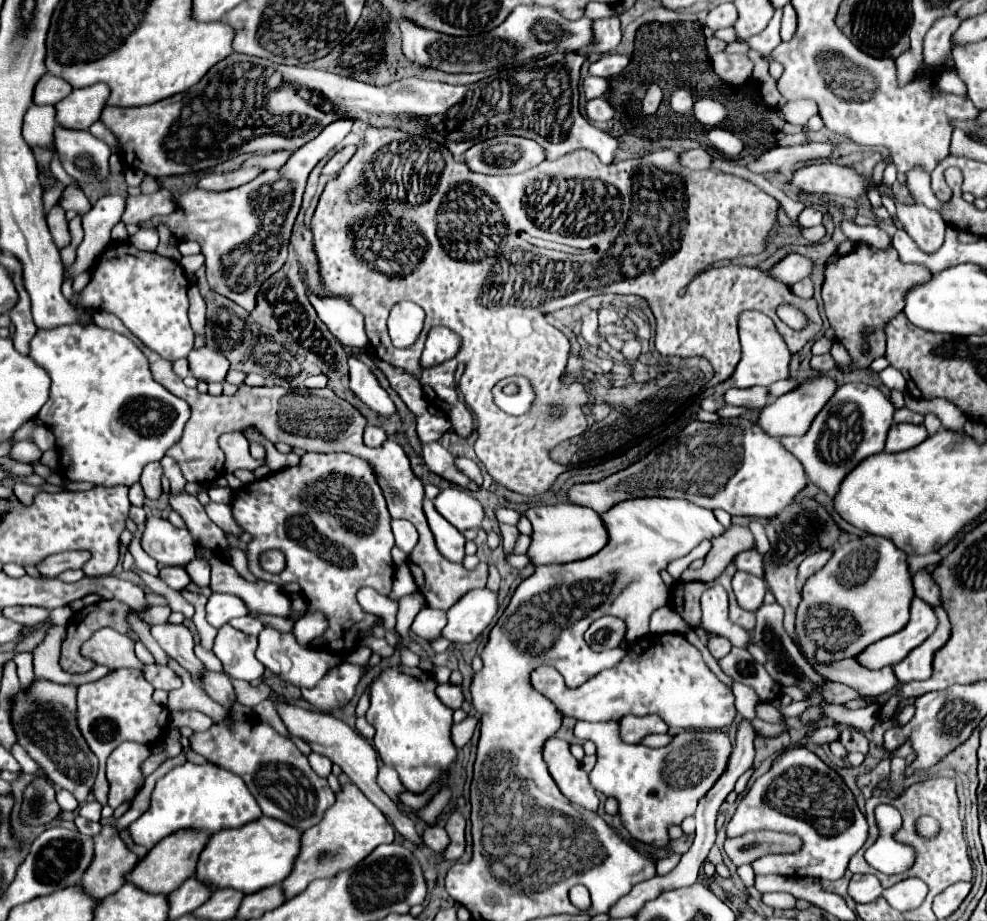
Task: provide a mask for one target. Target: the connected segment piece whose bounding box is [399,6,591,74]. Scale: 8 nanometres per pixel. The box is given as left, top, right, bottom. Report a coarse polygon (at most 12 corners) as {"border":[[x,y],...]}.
{"border":[[517,6],[501,26],[455,38],[407,20],[409,62],[447,74],[495,70],[591,44],[589,18]]}

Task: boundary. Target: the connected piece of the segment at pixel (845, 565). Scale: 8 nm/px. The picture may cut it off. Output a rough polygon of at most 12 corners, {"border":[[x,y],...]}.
{"border":[[883,536],[807,578],[797,644],[815,664],[901,632],[915,588]]}

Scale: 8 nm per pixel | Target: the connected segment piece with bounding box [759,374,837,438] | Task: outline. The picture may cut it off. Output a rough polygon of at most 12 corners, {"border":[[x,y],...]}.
{"border":[[825,374],[761,410],[759,426],[769,436],[803,436],[835,394]]}

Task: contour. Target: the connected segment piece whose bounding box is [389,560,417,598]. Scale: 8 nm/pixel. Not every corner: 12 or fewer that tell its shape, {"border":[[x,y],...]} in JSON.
{"border":[[405,560],[395,568],[395,584],[389,596],[401,598],[417,590]]}

